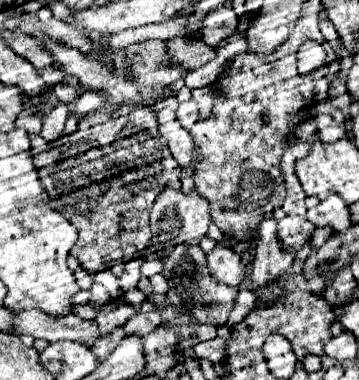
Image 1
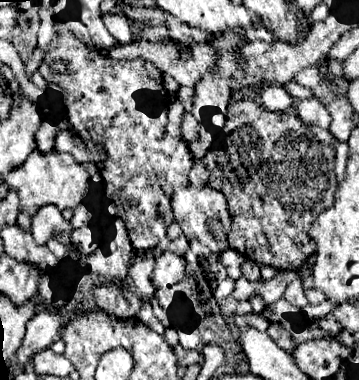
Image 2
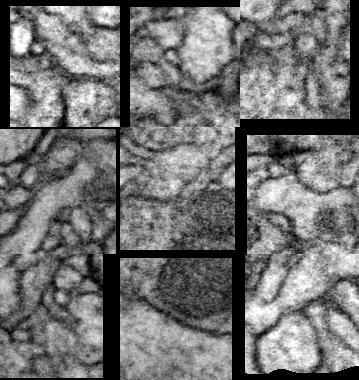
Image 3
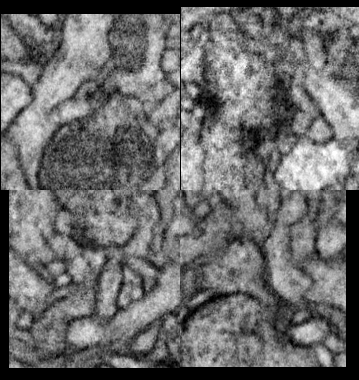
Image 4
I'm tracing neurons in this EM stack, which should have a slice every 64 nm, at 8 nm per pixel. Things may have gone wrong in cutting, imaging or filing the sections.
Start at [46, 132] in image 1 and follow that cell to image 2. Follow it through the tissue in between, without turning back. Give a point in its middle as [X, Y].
[311, 111]

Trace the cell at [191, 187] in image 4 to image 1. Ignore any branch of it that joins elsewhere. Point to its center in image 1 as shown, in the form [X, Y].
[175, 219]

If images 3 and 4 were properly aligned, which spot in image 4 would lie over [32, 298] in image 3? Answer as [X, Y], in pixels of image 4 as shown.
[62, 307]

